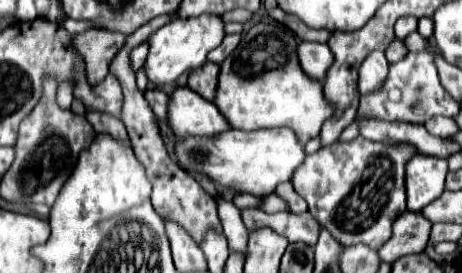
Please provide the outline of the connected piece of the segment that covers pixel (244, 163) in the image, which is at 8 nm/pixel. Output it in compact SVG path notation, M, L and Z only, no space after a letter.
M291 128L273 130L229 130L215 138L185 138L177 144L175 156L179 166L193 172L205 172L221 186L229 186L235 192L249 192L253 196L269 196L275 186L289 182L293 172L305 162L305 146L299 142Z

